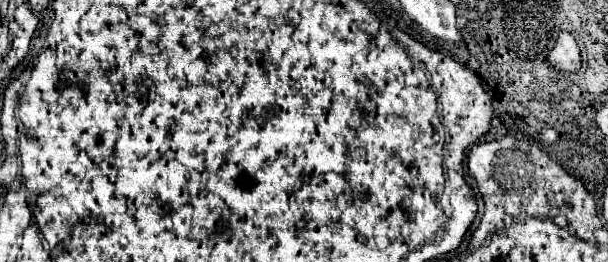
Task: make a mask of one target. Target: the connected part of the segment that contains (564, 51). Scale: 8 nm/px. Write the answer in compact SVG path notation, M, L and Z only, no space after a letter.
M560 33L558 43L554 45L554 49L548 55L548 61L556 69L566 71L566 73L574 73L580 69L580 49L570 33Z

